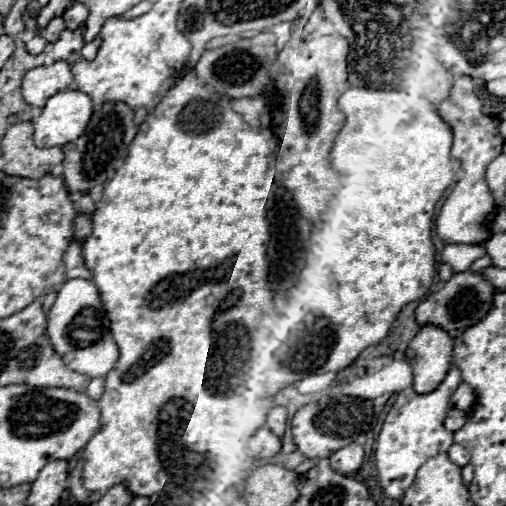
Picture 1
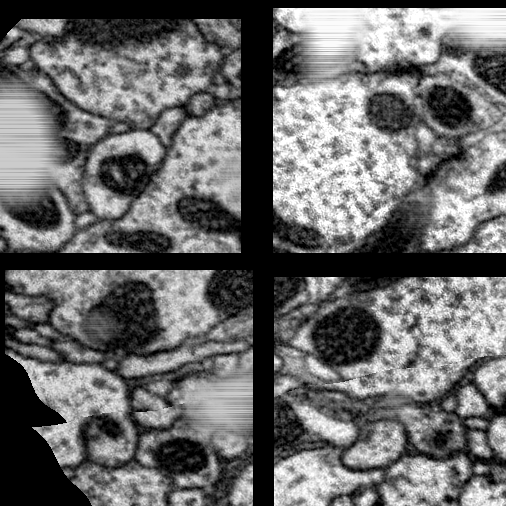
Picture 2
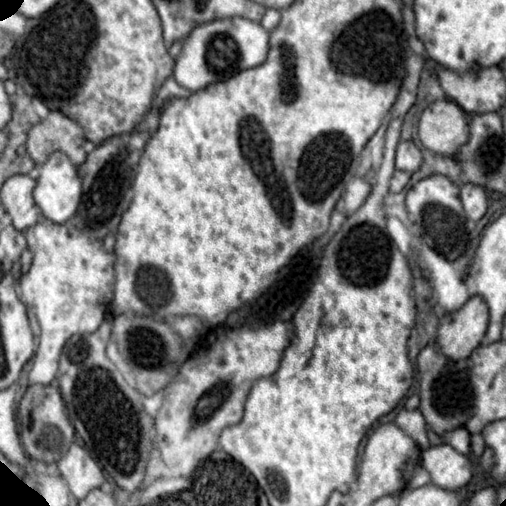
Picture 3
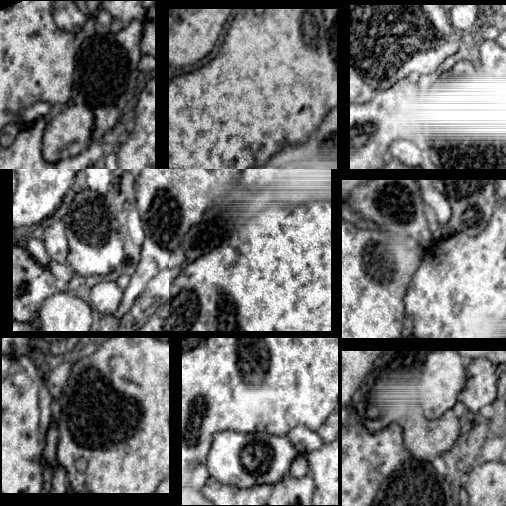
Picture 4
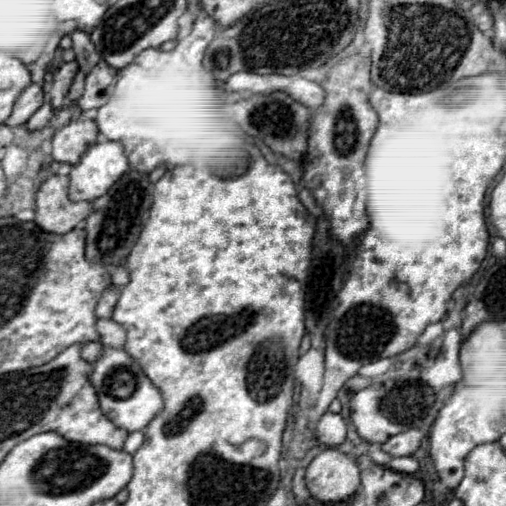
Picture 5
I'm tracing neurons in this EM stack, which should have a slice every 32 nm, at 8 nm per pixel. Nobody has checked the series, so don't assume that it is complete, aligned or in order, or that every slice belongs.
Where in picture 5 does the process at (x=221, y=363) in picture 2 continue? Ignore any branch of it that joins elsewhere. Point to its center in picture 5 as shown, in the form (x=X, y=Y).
(x=331, y=432)

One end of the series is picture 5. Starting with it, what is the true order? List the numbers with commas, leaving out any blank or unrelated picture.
5, 4, 3, 1, 2

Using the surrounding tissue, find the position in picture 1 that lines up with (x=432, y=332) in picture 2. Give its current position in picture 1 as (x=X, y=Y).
(x=357, y=273)

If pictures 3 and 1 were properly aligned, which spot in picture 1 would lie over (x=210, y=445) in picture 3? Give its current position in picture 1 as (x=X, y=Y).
(x=340, y=81)

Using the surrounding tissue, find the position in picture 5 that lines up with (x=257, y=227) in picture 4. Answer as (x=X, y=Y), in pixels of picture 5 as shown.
(x=300, y=248)

